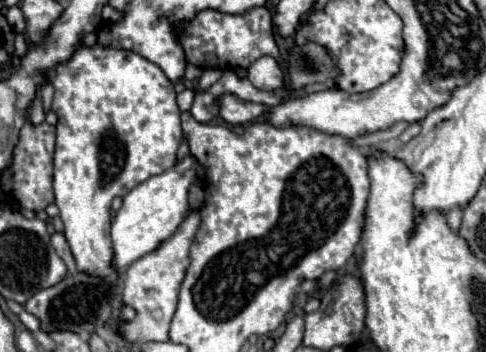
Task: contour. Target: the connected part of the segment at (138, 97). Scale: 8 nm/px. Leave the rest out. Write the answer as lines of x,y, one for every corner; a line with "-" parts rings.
80,46
74,50
74,54
70,56
70,60
60,62
54,70
52,76
52,84
54,84
54,102
52,102
52,110
58,116
58,124
56,124
56,150
54,150
54,194
56,194
56,206
60,208
60,218
64,222
64,236
70,244
70,250
74,254
74,260
78,264
80,270
98,274
98,276
106,276
112,284
118,282
118,274
112,268
112,244
110,244
110,204
116,196
126,196
132,188
136,188
138,184
142,184
144,180
162,174
166,170
170,170
176,164
176,152
178,146
182,142
182,128
180,128
180,108
176,104
176,92
174,92
174,84
168,80
168,76
164,76
162,68
152,64
150,60
144,60
140,54
136,52
128,52
122,48
112,48
112,46

